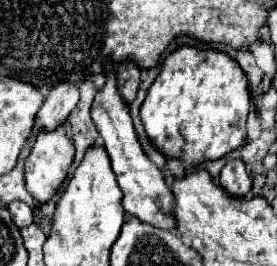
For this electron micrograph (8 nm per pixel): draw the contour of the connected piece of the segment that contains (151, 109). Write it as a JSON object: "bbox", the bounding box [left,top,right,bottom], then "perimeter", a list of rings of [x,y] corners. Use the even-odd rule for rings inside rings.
{"bbox":[141,46,251,170],"perimeter":[[[181,46],[169,54],[161,66],[161,74],[151,84],[147,98],[141,106],[141,122],[151,144],[169,158],[183,162],[185,170],[203,164],[205,160],[219,160],[231,150],[245,144],[247,138],[247,114],[251,110],[251,96],[247,88],[247,76],[241,66],[219,50],[197,50]]]}

